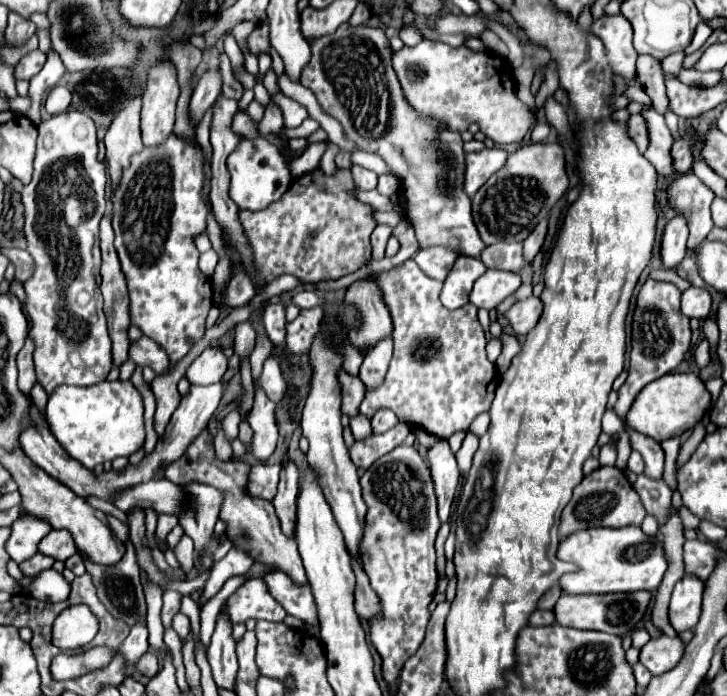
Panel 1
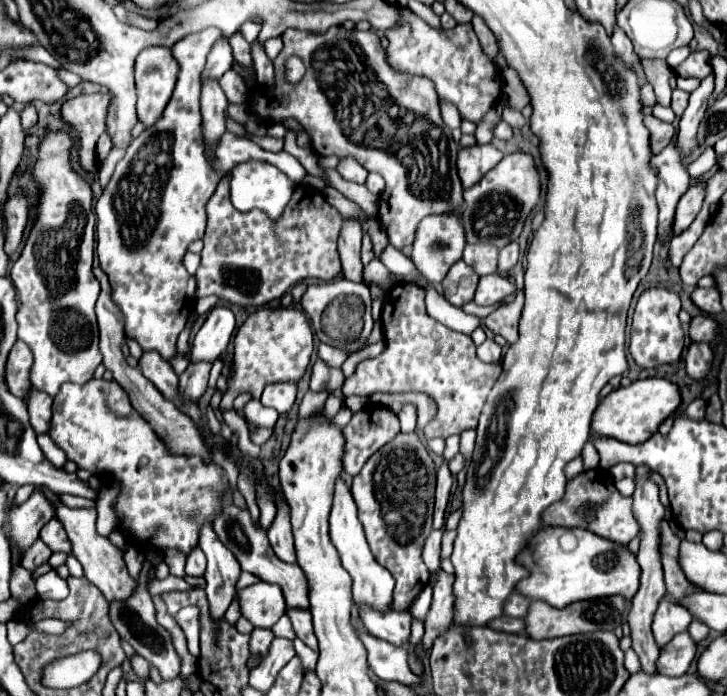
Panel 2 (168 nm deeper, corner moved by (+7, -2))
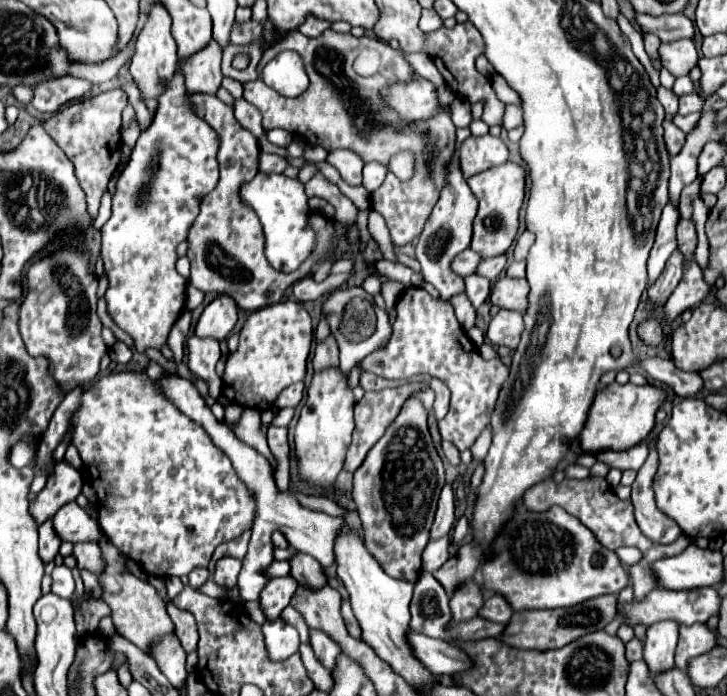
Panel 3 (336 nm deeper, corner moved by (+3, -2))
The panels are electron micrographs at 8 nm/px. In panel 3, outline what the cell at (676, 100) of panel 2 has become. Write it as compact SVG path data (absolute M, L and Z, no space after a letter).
M685 94L679 96L679 114L691 114L691 112L701 112L703 110L703 100L699 94Z

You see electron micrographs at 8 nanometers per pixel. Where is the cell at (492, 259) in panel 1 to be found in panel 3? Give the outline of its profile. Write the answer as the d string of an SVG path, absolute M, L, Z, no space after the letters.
M467 248L465 252L461 252L461 256L457 256L457 258L453 260L453 270L455 270L459 276L475 274L481 260L483 260L483 256L481 256L479 252L473 252L471 248Z

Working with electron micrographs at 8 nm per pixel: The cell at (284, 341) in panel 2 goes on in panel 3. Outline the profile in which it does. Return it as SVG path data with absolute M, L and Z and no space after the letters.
M279 302L273 306L265 306L261 310L255 310L249 314L245 320L241 334L239 334L239 348L235 354L231 354L225 362L225 376L223 376L223 396L229 398L231 404L247 406L247 408L257 408L265 410L271 408L273 400L277 398L277 392L283 388L301 382L307 372L307 356L311 352L311 342L313 342L313 324L311 316L299 302Z

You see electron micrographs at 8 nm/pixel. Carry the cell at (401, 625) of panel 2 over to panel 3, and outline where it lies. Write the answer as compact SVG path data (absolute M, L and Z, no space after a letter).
M409 630L407 642L413 648L415 658L433 674L453 676L455 672L469 668L469 658L459 648L445 640L435 640L425 634Z

